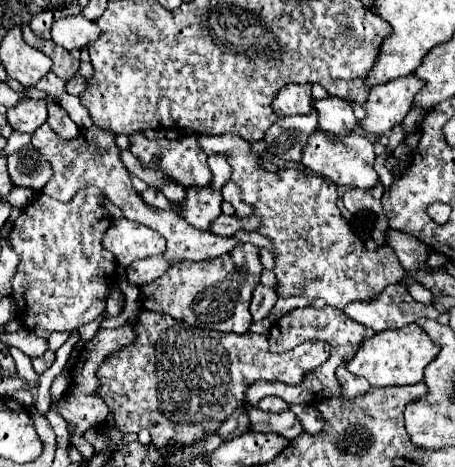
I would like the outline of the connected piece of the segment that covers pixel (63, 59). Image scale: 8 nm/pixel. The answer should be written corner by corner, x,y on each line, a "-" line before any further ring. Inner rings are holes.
24,25
24,41
26,41
28,45
40,49
42,53
46,53
46,55
52,59
52,63
54,63
54,65
52,65
52,71
54,71
64,83
70,81
70,79
78,73
80,61
76,61
64,47
56,45
54,41
46,41
46,39
34,35
28,25

